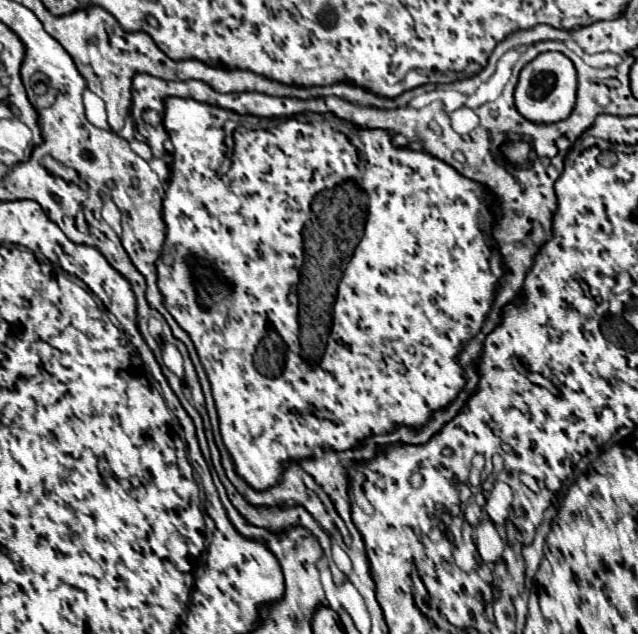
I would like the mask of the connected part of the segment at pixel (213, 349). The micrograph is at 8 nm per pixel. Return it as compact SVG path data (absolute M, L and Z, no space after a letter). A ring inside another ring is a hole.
M171 97L165 101L163 125L175 145L173 151L175 161L171 165L171 179L167 181L167 191L163 199L163 219L167 225L167 239L163 253L157 259L159 289L165 297L167 309L195 343L195 349L207 371L215 395L213 399L217 403L223 443L235 461L237 473L253 489L263 491L271 485L277 485L283 471L281 461L297 461L303 457L311 457L313 449L317 447L327 447L335 451L359 447L359 441L363 437L371 433L389 433L399 423L405 423L409 427L425 425L435 409L445 407L449 401L457 397L465 381L461 379L463 377L461 367L457 365L455 357L461 345L481 331L485 315L491 309L497 281L503 275L501 255L497 249L491 249L489 245L493 221L487 207L491 199L485 195L483 185L459 175L453 167L435 157L429 157L423 151L393 147L391 133L387 131L381 129L363 131L337 119L331 113L329 115L303 113L295 117L261 119L253 115L237 115L221 107L197 103L193 99ZM229 121L233 121L231 129L227 129ZM353 135L361 141L363 151L351 145ZM189 259L195 259L197 267L211 267L221 279L225 279L231 285L231 295L227 297L227 303L211 309L199 305L193 281L193 267L189 267Z

